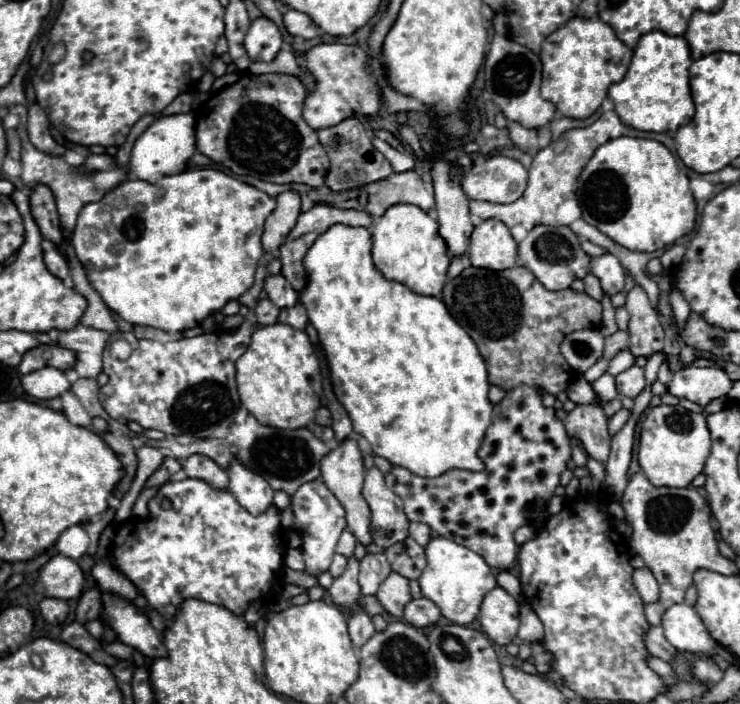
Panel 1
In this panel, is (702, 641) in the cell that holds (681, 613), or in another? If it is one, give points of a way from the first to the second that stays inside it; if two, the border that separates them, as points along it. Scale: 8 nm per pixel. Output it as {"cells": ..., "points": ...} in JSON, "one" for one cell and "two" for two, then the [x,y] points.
{"cells":"one","points":[[687,629]]}

